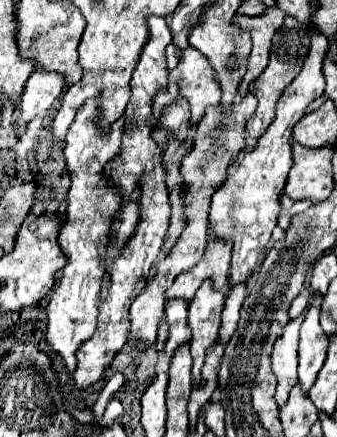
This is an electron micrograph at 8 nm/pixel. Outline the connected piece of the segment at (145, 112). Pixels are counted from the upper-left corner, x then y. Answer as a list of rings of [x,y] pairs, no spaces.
[[[149,17],[149,41],[145,43],[141,61],[137,63],[137,69],[133,73],[133,81],[131,81],[133,93],[131,93],[129,105],[125,109],[127,125],[125,125],[121,157],[117,157],[105,169],[105,175],[121,185],[123,195],[129,189],[133,189],[135,183],[141,181],[141,189],[143,189],[141,225],[137,225],[137,233],[133,235],[133,241],[129,241],[129,245],[125,245],[125,249],[121,251],[121,257],[117,257],[117,261],[113,261],[113,269],[109,269],[111,289],[109,289],[107,301],[103,301],[99,307],[97,331],[85,345],[81,345],[81,349],[77,353],[79,363],[77,363],[77,371],[75,371],[73,379],[75,379],[75,387],[81,391],[87,389],[89,385],[97,383],[103,377],[105,367],[109,367],[113,357],[123,349],[123,345],[127,341],[127,333],[129,333],[129,307],[131,307],[133,299],[137,297],[137,293],[141,293],[141,289],[145,287],[147,275],[151,273],[151,267],[161,253],[161,245],[163,245],[163,239],[167,233],[167,225],[169,225],[169,217],[171,217],[171,203],[169,203],[169,187],[165,181],[167,167],[163,165],[165,149],[159,143],[155,143],[151,137],[151,133],[153,133],[151,107],[153,107],[155,95],[159,91],[167,89],[165,85],[169,85],[169,79],[167,79],[169,69],[167,69],[167,61],[165,61],[165,47],[169,43],[171,43],[171,31],[169,31],[165,19]]]

